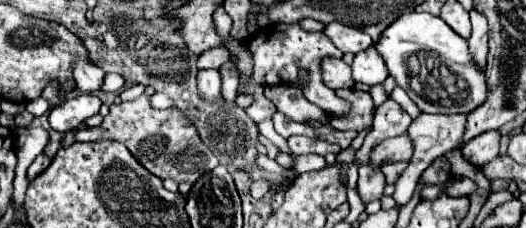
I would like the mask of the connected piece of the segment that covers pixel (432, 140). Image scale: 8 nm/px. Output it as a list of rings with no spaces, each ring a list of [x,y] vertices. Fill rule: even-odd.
[[[421,113],[419,117],[413,119],[413,125],[407,131],[407,135],[409,135],[409,139],[413,143],[413,157],[411,157],[409,167],[405,169],[405,173],[395,183],[395,193],[393,193],[393,199],[399,205],[405,205],[413,197],[413,191],[415,191],[415,185],[417,185],[421,173],[437,157],[459,149],[459,145],[463,141],[463,135],[465,135],[465,121],[467,121],[467,115],[427,115],[427,113]]]

